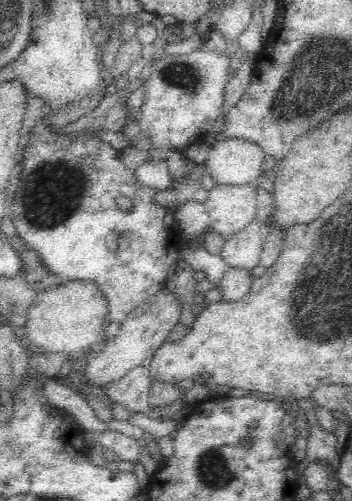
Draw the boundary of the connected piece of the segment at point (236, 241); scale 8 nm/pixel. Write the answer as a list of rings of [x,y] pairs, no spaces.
[[[256,221],[247,227],[244,227],[242,231],[238,231],[236,235],[232,235],[230,239],[227,239],[222,247],[219,257],[226,263],[228,269],[246,269],[250,270],[259,265],[259,259],[263,252],[265,226],[263,223]]]

